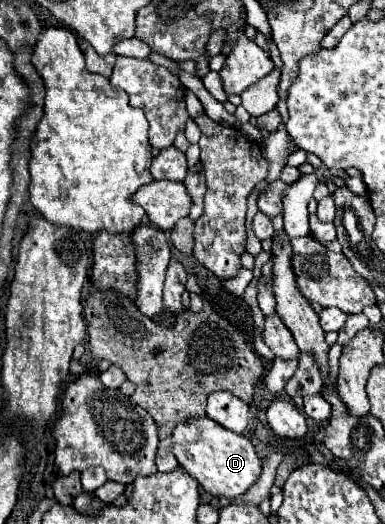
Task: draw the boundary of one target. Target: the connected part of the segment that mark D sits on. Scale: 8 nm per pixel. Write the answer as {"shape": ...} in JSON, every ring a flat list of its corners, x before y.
{"shape":[[186,418,178,422,172,430,172,454,178,464,200,482,200,486,212,496,226,496,234,500,244,494,260,476,260,458,252,446,252,442,234,434,210,418]]}

